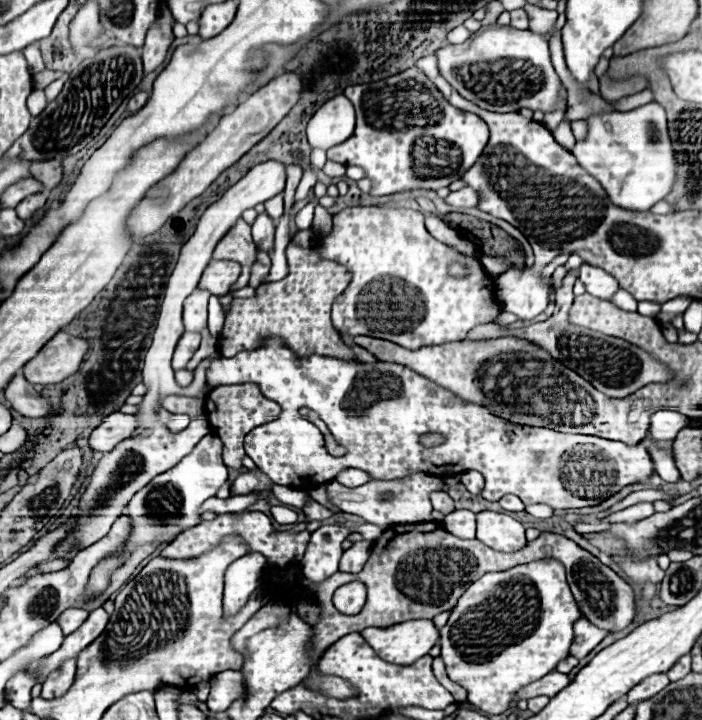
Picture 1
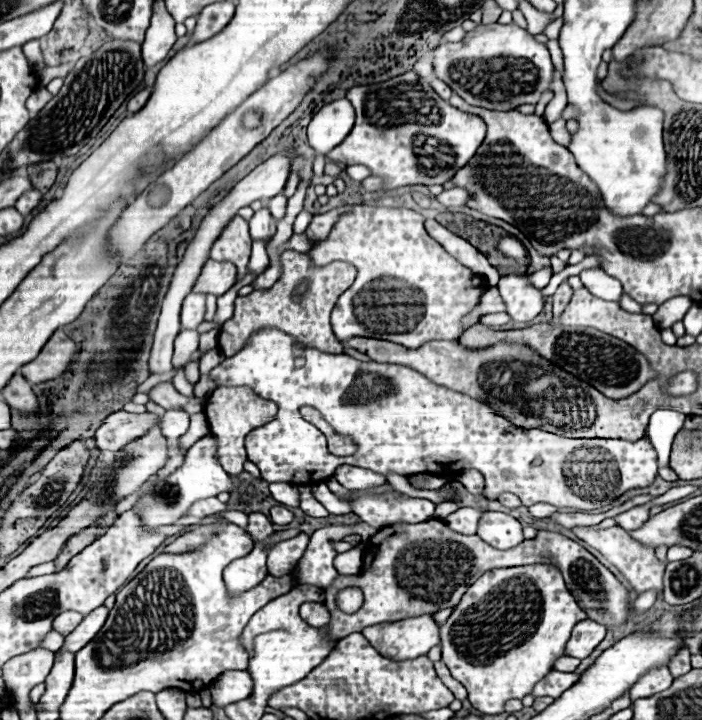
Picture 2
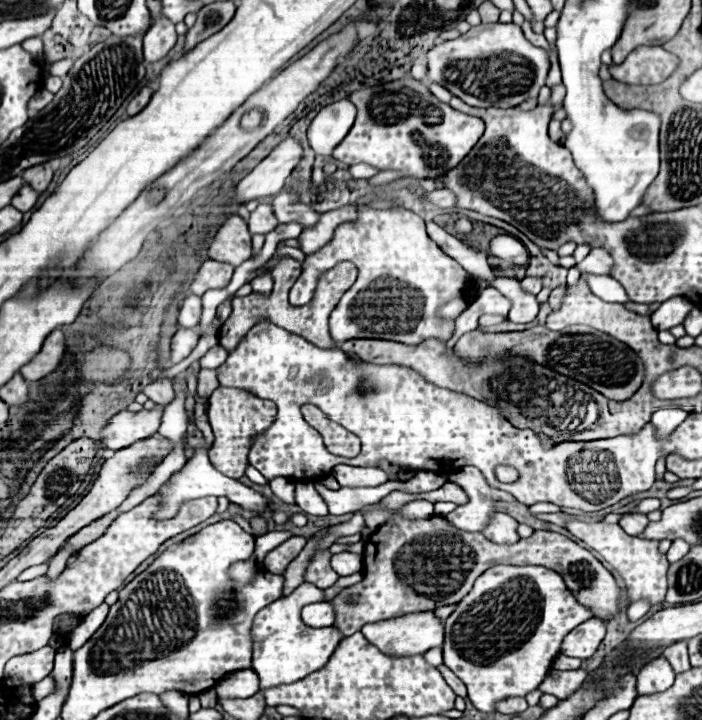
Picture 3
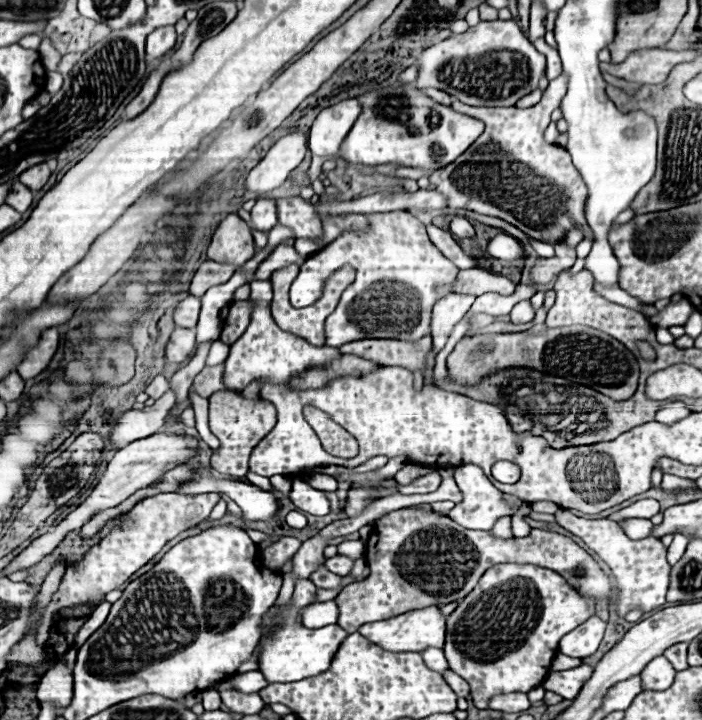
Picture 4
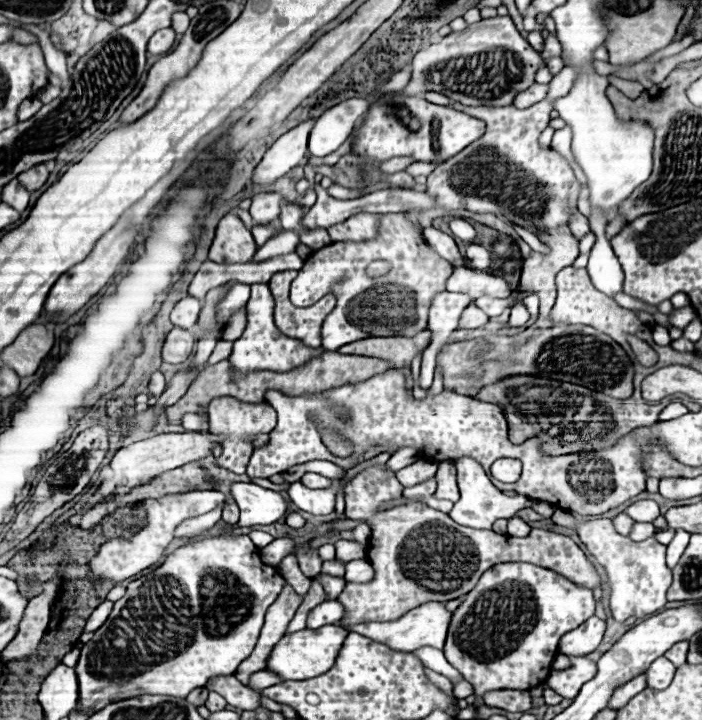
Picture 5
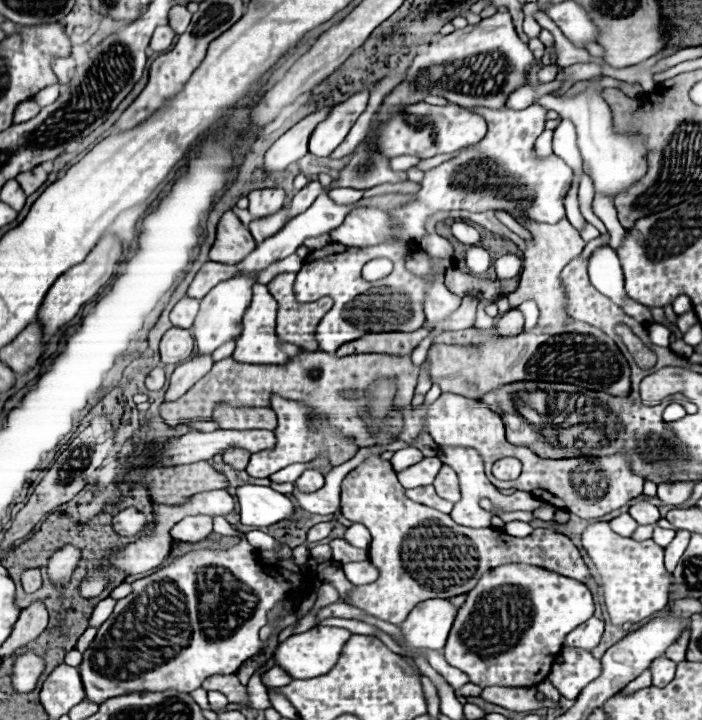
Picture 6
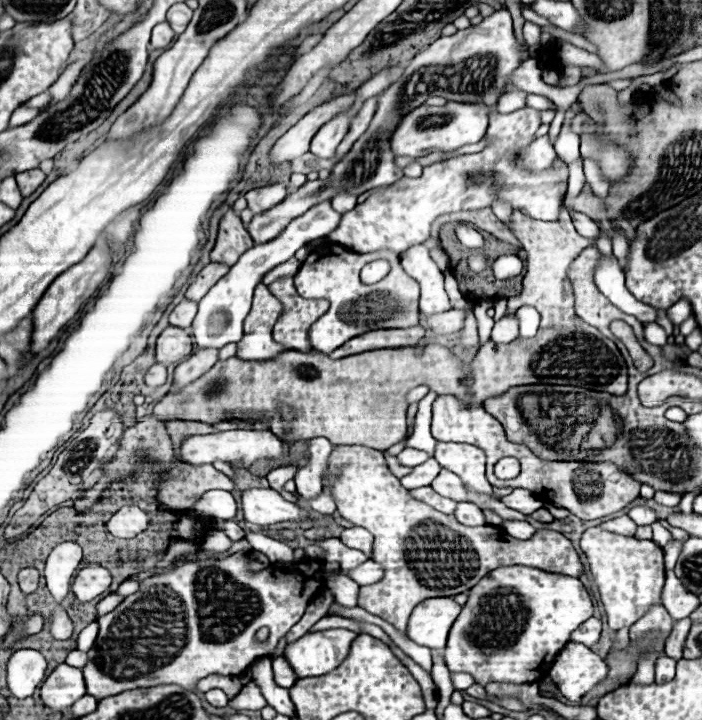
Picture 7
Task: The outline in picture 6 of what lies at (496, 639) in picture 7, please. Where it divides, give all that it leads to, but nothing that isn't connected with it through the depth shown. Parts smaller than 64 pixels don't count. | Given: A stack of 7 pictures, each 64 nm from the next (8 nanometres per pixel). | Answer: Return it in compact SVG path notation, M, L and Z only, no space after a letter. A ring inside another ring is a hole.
M502 564L486 572L486 576L482 576L482 580L478 580L478 584L466 594L466 602L458 608L456 620L448 634L444 656L450 666L462 670L470 678L470 682L478 684L480 688L534 686L548 678L566 632L572 632L592 614L594 600L584 584L538 566Z

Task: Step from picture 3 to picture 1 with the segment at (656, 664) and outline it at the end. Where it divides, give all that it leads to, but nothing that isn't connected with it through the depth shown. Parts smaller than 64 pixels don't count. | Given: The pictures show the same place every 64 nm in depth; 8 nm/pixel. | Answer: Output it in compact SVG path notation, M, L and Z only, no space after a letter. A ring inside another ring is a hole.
M654 674L648 676L646 680L642 680L642 684L636 684L630 692L628 692L628 702L630 704L638 704L642 700L648 700L652 696L656 696L660 690L664 690L670 684L670 680L664 674Z

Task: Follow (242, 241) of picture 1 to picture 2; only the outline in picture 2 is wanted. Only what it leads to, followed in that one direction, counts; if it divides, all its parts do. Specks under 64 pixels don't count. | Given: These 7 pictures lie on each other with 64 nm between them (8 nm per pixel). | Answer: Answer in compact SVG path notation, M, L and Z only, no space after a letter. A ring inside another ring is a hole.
M236 216L228 224L228 228L224 228L218 242L214 242L210 258L236 264L238 278L242 280L248 272L250 250L252 250L252 238L250 238L250 232L248 232L248 222L240 216Z

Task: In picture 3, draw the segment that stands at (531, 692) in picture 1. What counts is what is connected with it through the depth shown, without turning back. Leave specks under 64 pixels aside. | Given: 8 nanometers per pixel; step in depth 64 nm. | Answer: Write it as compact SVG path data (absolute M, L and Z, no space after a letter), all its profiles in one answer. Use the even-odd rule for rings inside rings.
M580 668L578 670L550 670L550 674L546 676L546 680L542 680L538 690L542 694L552 694L558 700L564 700L568 694L578 690L586 678L588 678L588 672Z

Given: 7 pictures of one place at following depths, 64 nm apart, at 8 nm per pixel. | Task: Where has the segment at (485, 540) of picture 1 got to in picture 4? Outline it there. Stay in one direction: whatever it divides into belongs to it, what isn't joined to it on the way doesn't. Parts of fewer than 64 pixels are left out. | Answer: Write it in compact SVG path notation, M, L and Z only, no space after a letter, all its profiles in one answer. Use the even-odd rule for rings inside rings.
M502 516L502 518L498 518L496 524L494 524L494 528L490 530L490 534L496 536L496 538L500 538L500 540L510 540L510 538L514 538L510 516Z

